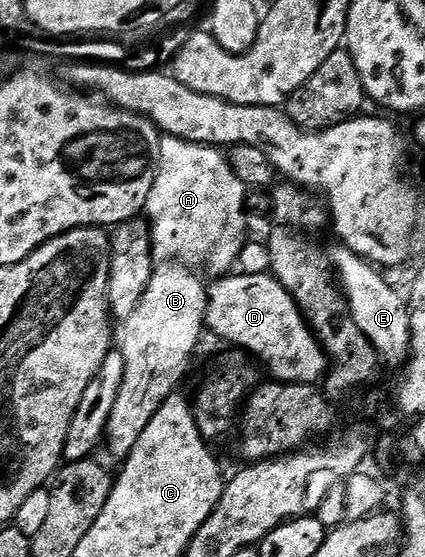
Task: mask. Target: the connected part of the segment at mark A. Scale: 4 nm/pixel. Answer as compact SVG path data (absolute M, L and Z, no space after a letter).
M161 136L160 159L146 210L146 220L152 230L153 258L160 263L183 263L189 267L205 265L210 272L216 273L212 275L227 274L239 262L240 253L249 236L248 217L244 214L244 193L246 187L238 175L234 175L228 166L227 156L219 148L195 145L193 141L183 141L177 137Z

